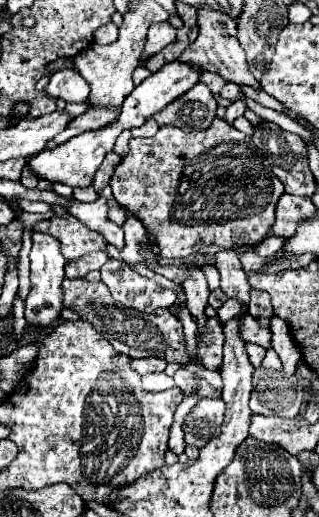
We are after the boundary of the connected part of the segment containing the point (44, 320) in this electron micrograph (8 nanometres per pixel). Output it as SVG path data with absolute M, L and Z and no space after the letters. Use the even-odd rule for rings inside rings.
M41 231L33 233L33 247L31 247L31 291L25 301L25 319L31 325L49 325L53 319L59 317L63 309L63 291L61 281L65 277L65 259L61 255L59 241L53 235L43 235Z

